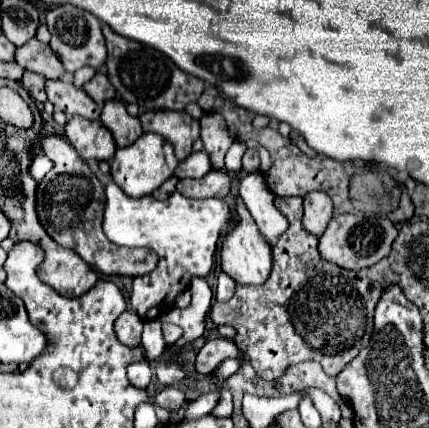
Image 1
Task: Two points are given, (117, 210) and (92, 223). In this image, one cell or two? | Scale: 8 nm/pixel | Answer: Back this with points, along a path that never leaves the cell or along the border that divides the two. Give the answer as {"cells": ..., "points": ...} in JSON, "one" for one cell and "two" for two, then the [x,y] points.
{"cells":"two","points":[[105,187],[106,205],[102,226],[108,240],[118,246],[148,248],[158,255],[158,265],[152,272],[131,279]]}

